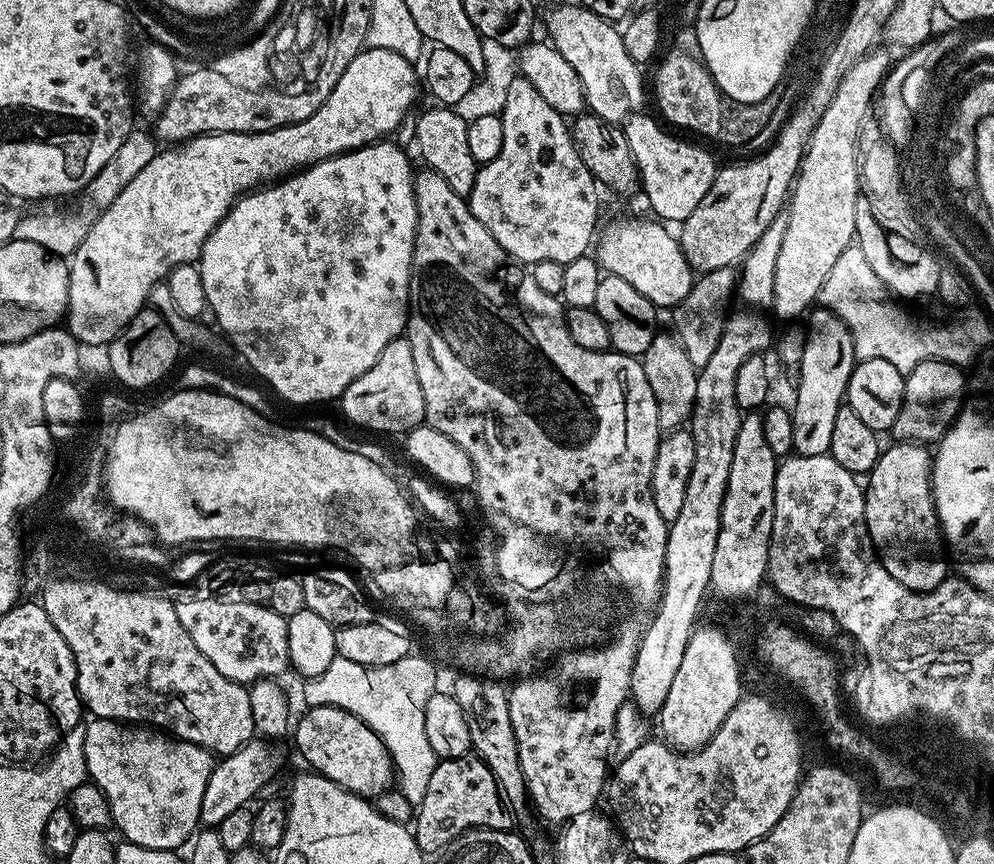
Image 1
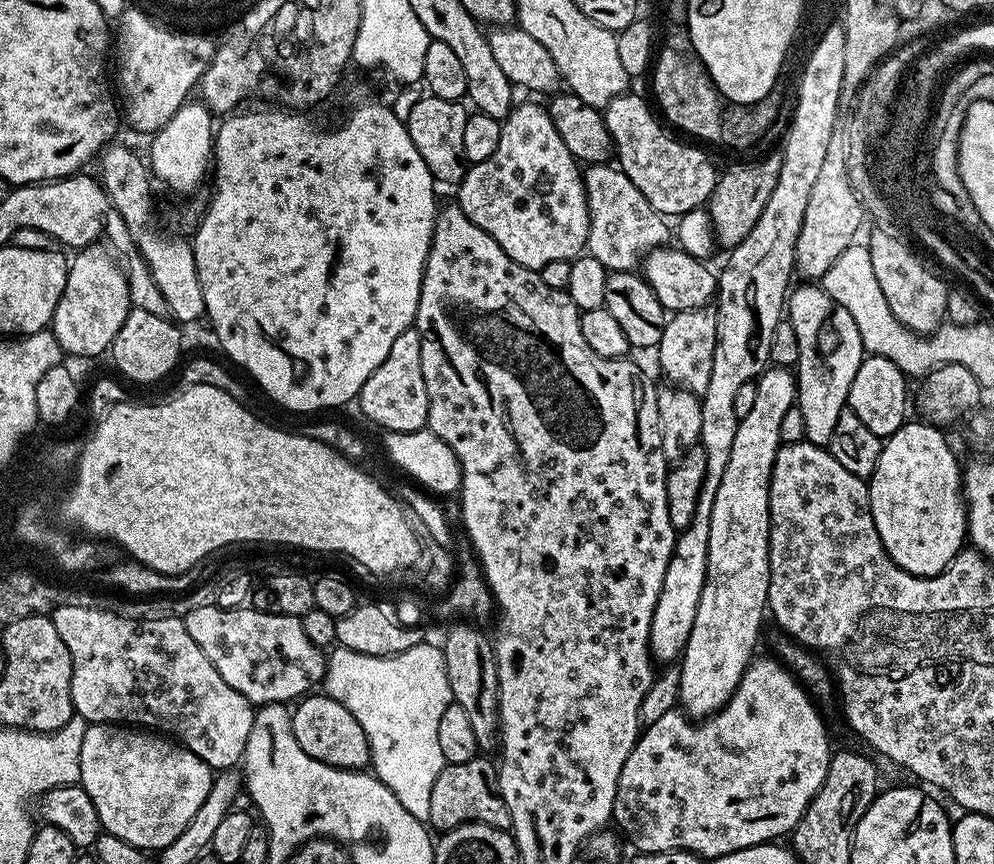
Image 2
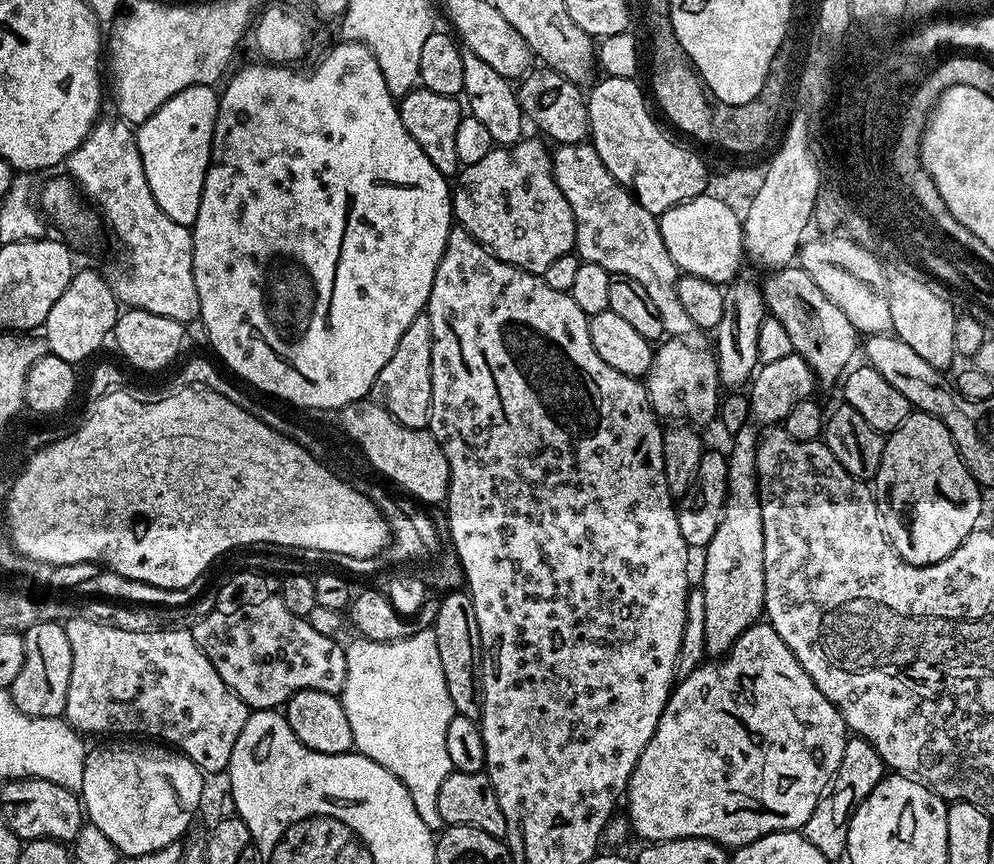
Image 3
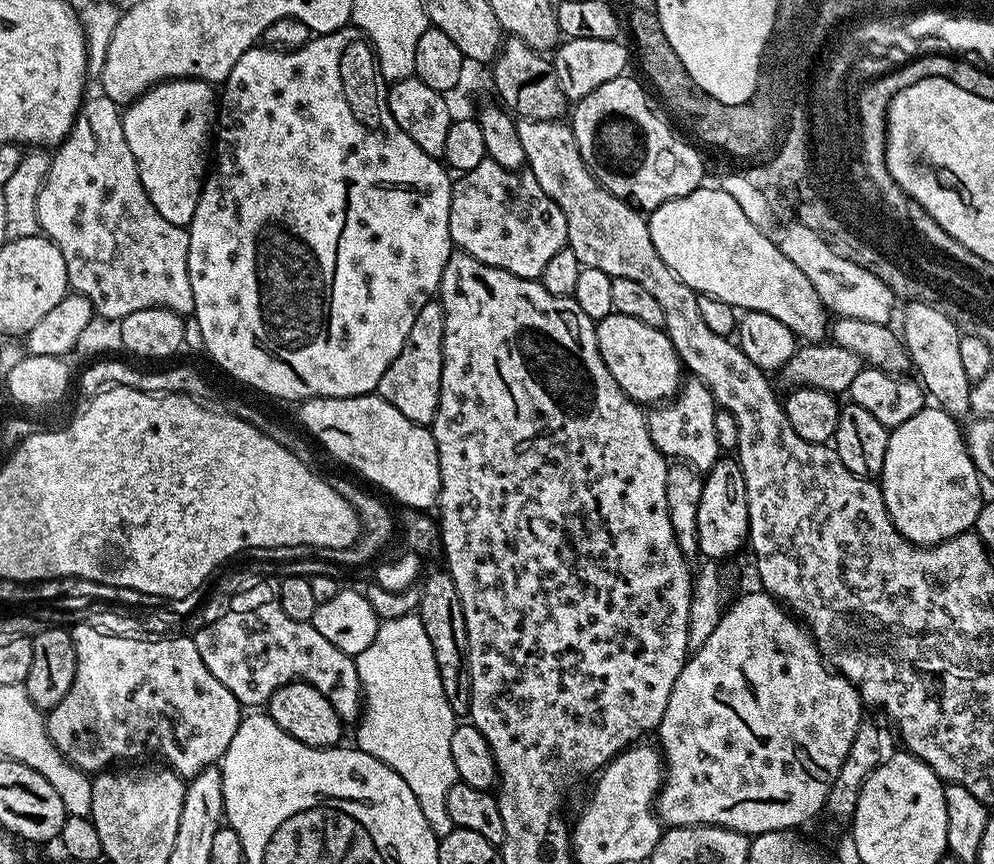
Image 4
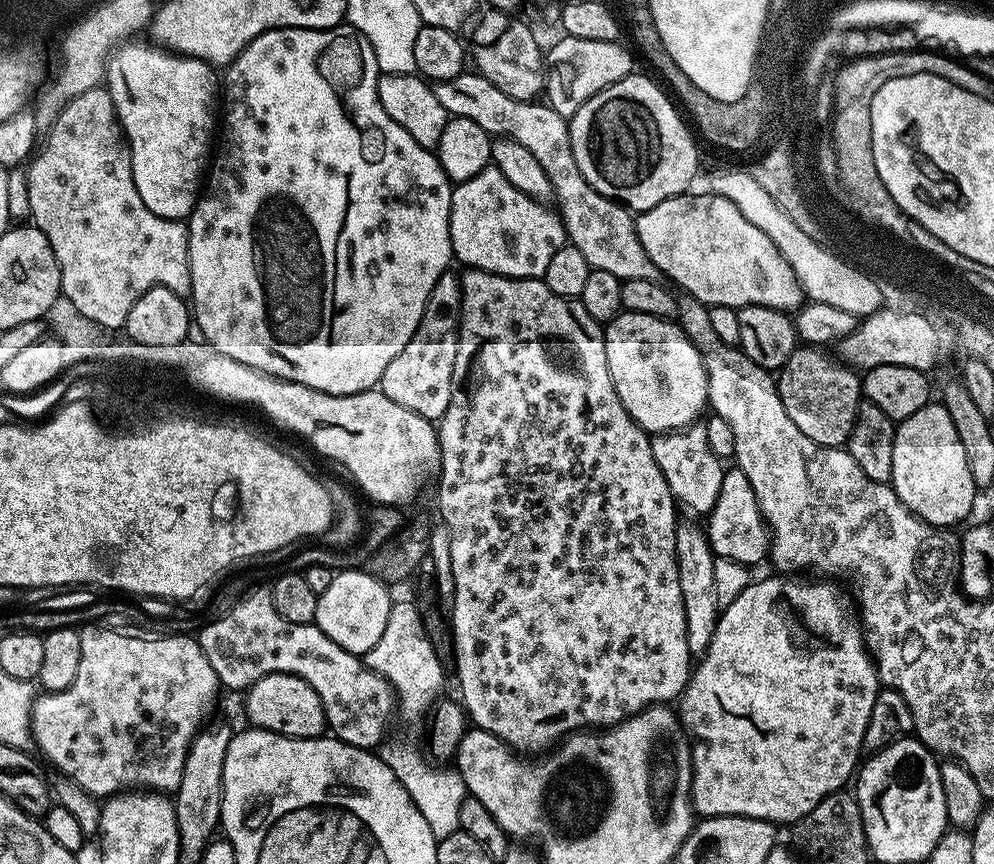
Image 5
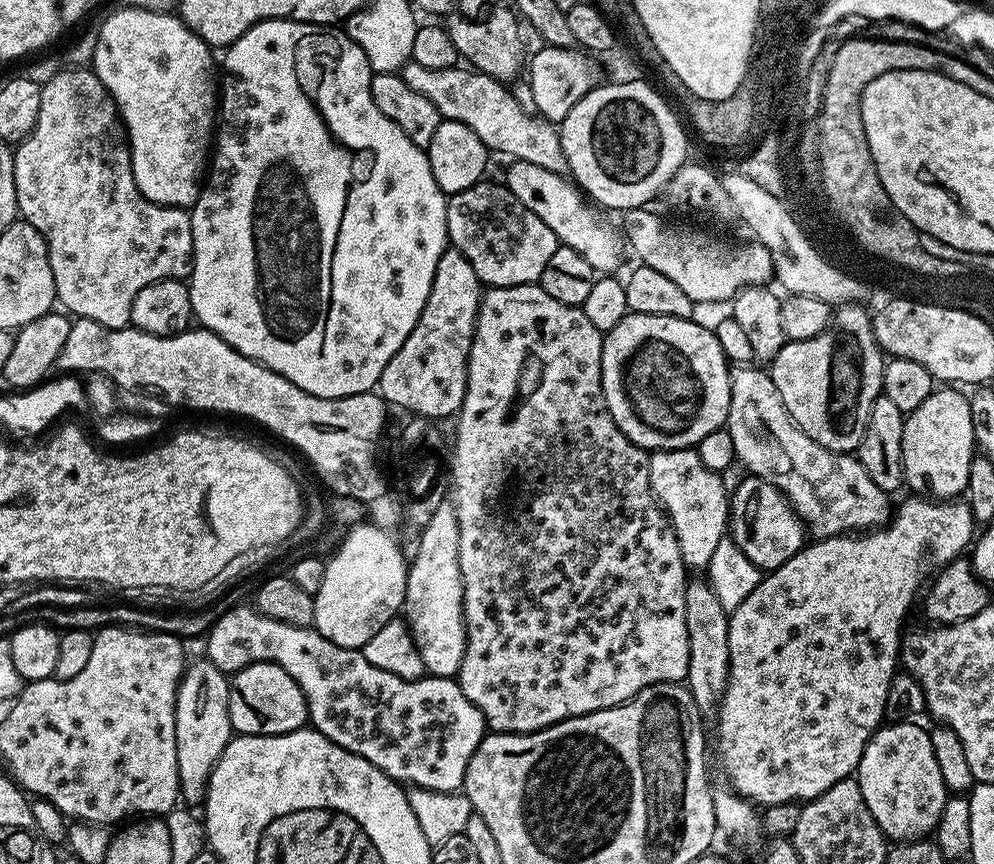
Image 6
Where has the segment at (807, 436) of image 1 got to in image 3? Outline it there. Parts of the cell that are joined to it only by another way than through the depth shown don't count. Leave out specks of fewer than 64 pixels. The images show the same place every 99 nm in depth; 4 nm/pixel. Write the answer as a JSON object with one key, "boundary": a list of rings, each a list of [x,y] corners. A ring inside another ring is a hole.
{"boundary":[[[789,266],[773,271],[768,281],[763,281],[764,307],[790,333],[790,342],[804,361],[816,374],[821,385],[832,384],[845,375],[846,369],[853,363],[852,355],[858,352],[858,333],[856,327],[818,290],[814,278],[806,274],[799,266]]]}

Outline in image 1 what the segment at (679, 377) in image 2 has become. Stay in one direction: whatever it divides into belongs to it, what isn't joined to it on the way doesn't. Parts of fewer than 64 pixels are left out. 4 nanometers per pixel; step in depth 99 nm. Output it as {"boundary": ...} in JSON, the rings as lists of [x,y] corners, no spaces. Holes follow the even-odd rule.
{"boundary":[[[735,267],[710,270],[697,275],[690,294],[686,294],[686,298],[682,298],[682,302],[671,309],[672,324],[676,327],[674,335],[680,341],[682,350],[686,350],[686,358],[690,358],[690,362],[698,370],[704,368],[706,362],[710,362],[714,350],[718,350],[720,335],[737,288],[738,272]]]}

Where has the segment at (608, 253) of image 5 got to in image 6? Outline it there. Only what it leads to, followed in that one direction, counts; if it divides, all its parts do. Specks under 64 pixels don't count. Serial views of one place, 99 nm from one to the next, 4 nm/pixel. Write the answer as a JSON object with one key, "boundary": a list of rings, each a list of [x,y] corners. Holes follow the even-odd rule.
{"boundary":[[[413,60],[405,63],[402,75],[406,86],[418,90],[418,94],[430,98],[430,102],[438,106],[443,119],[470,126],[470,130],[474,130],[474,134],[482,138],[489,153],[501,152],[502,155],[508,156],[507,158],[534,162],[546,170],[554,170],[561,174],[568,172],[566,154],[562,150],[557,125],[539,115],[524,112],[511,91],[501,81],[468,66],[426,70],[426,66],[418,66],[418,62]]]}

